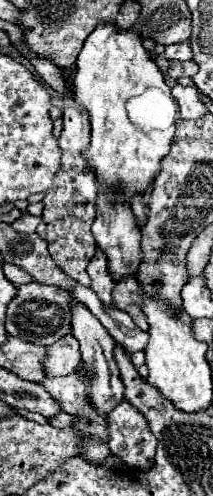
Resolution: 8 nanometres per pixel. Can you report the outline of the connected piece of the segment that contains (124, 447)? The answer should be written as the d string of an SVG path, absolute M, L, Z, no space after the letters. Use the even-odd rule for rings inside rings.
M124 400L106 420L110 430L108 448L112 454L120 456L130 468L150 470L158 440L152 434L144 414Z

